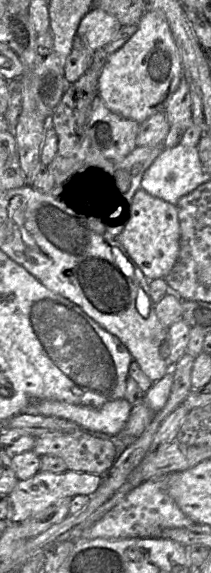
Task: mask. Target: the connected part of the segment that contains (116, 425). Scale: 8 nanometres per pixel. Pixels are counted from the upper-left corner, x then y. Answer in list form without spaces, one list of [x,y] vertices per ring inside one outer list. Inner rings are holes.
[[[124,398],[107,402],[99,408],[41,400],[31,404],[24,413],[55,416],[73,421],[98,436],[116,436],[124,429],[131,408],[132,405]]]

